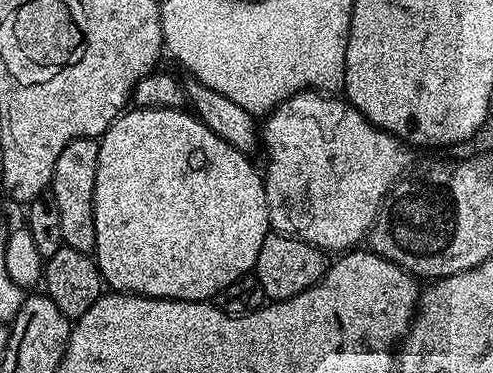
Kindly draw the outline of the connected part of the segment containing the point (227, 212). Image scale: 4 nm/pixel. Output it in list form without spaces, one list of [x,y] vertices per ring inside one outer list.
[[[131,107],[122,113],[112,122],[112,126],[98,140],[98,165],[96,166],[96,186],[94,187],[94,225],[96,226],[96,246],[93,250],[93,257],[98,262],[98,269],[102,275],[105,287],[107,289],[124,292],[132,296],[151,296],[152,298],[164,298],[165,300],[204,300],[213,301],[217,297],[220,290],[224,290],[224,286],[228,286],[232,282],[236,282],[241,276],[251,275],[254,271],[254,263],[256,258],[260,258],[260,246],[264,246],[266,237],[271,235],[270,219],[268,218],[268,198],[266,197],[266,182],[263,173],[256,165],[250,161],[251,157],[245,152],[236,150],[236,146],[228,146],[228,142],[224,142],[224,138],[220,138],[220,134],[212,134],[212,130],[208,130],[208,126],[204,126],[204,122],[199,120],[197,115],[191,114],[182,108],[139,108]]]

